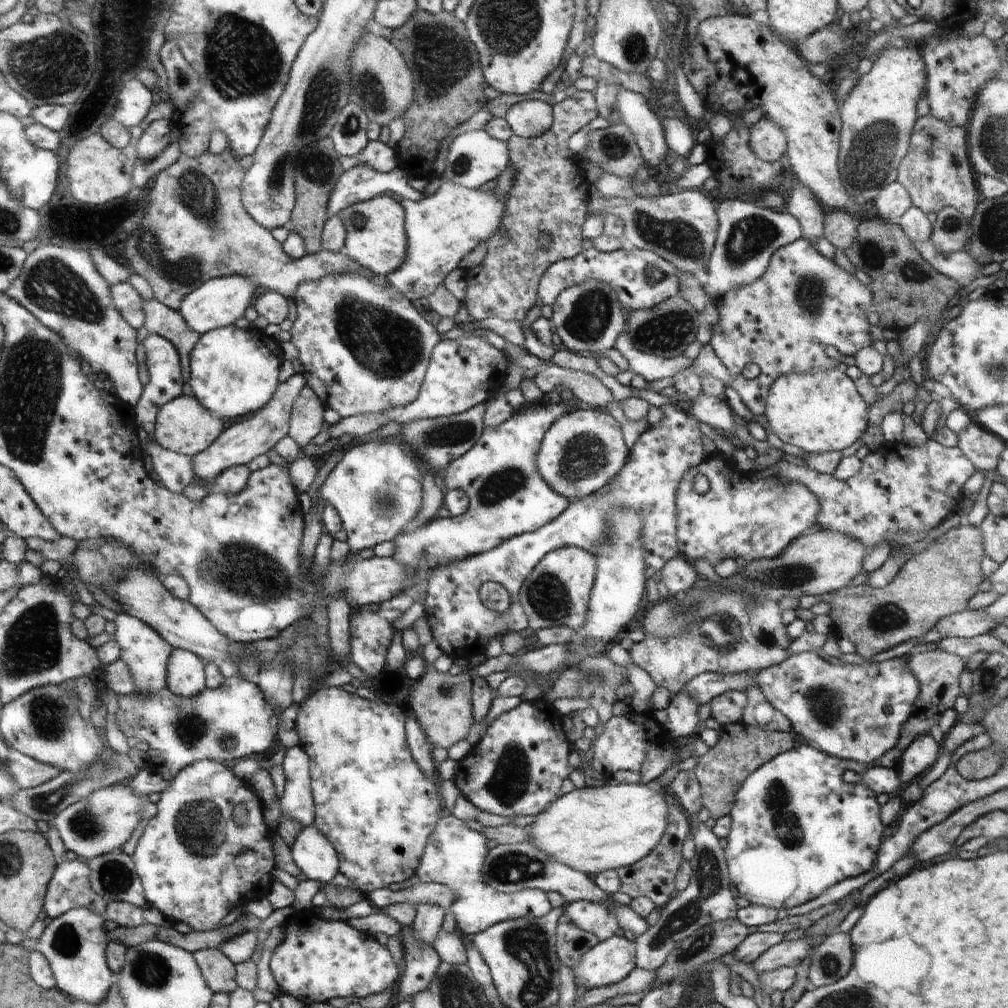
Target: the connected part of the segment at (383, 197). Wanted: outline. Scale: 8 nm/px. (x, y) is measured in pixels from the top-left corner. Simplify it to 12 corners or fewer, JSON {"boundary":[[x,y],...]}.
{"boundary":[[392,192],[339,215],[344,253],[383,278],[408,254]]}

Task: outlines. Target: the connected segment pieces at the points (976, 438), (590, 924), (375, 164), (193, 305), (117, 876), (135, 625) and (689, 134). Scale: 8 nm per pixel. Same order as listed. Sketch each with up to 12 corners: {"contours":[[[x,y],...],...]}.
{"contours":[[[974,420],[958,448],[978,470],[997,470],[1003,440]],[[590,901],[564,906],[562,916],[599,941],[620,927],[606,906]],[[368,141],[356,156],[338,155],[343,170],[370,166],[386,174],[397,168],[396,149]],[[218,277],[191,292],[186,322],[202,335],[244,320],[254,282]],[[122,848],[88,861],[110,902],[150,906],[137,862]],[[116,617],[122,660],[138,691],[168,686],[176,650],[146,621]],[[677,118],[662,123],[671,157],[688,158],[697,130]]]}

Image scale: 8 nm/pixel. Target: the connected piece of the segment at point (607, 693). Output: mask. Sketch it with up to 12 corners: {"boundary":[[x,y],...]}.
{"boundary":[[608,654],[580,660],[552,682],[558,698],[592,700],[600,726],[612,715],[622,667]]}

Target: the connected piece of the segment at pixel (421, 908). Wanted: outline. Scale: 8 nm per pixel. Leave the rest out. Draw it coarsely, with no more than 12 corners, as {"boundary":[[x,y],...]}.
{"boundary":[[418,904],[412,920],[414,936],[433,946],[445,910],[436,904]]}

